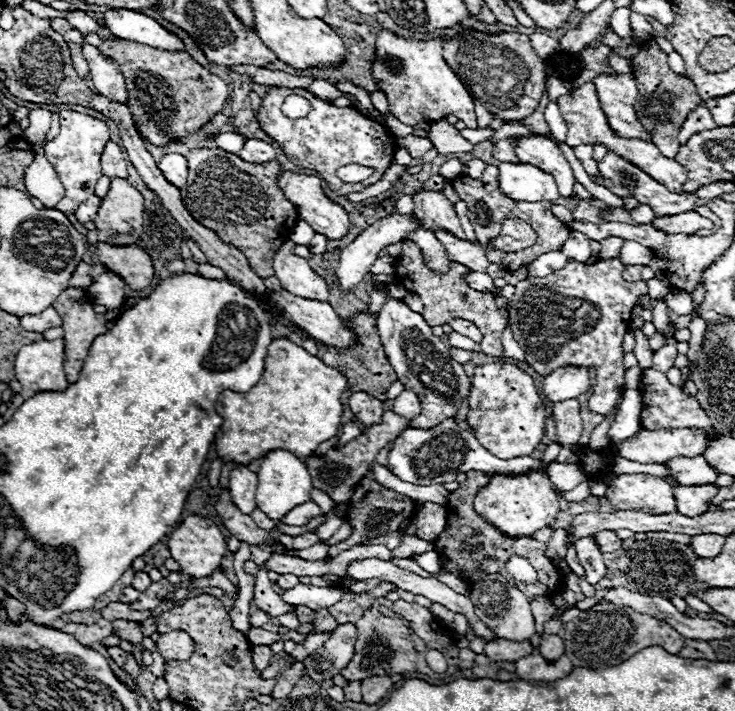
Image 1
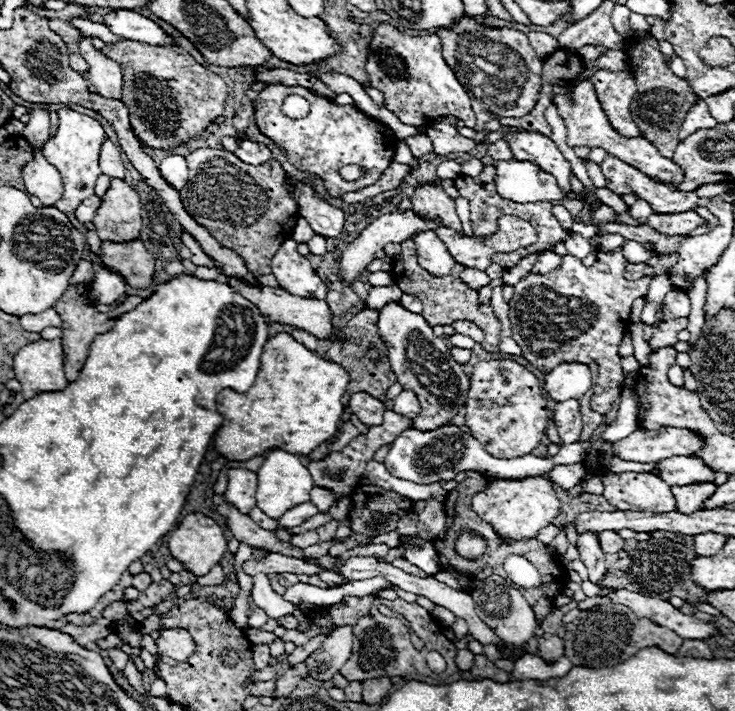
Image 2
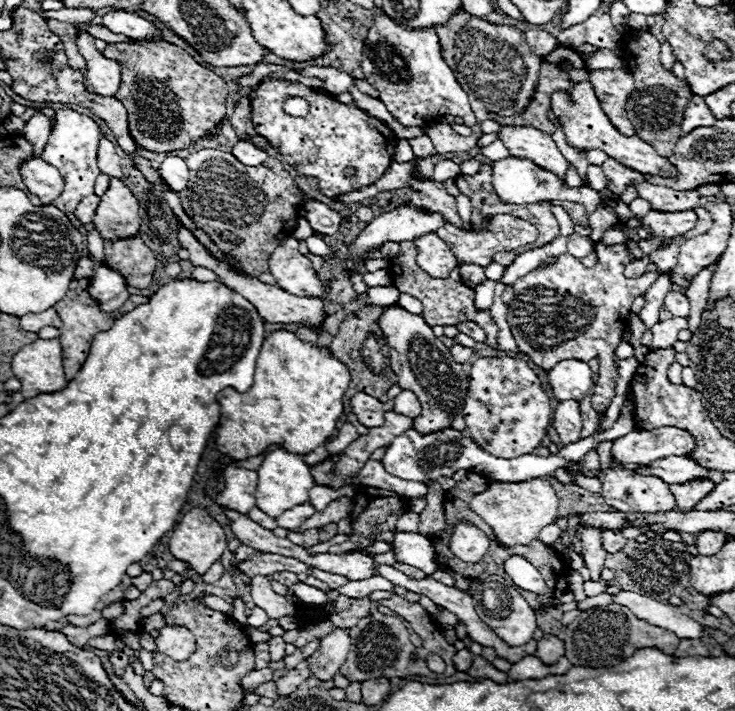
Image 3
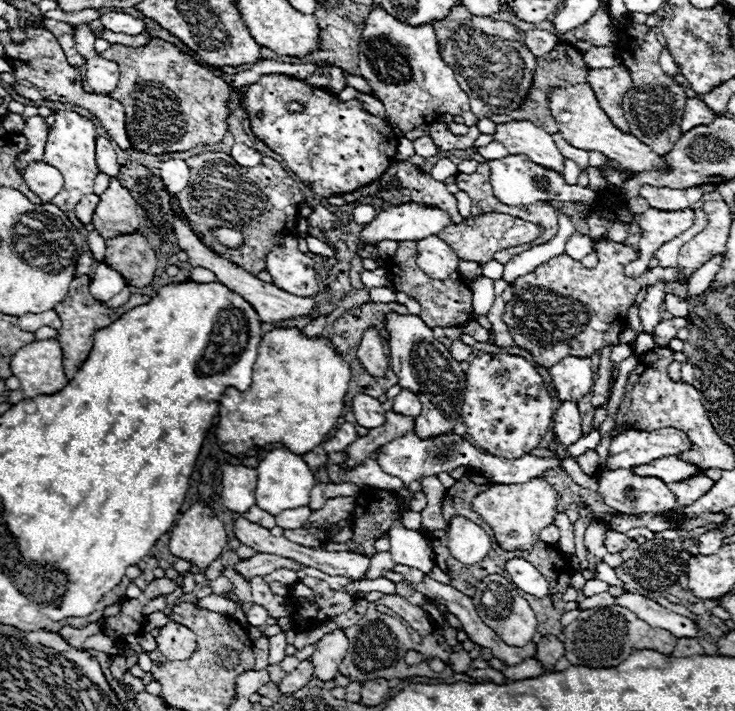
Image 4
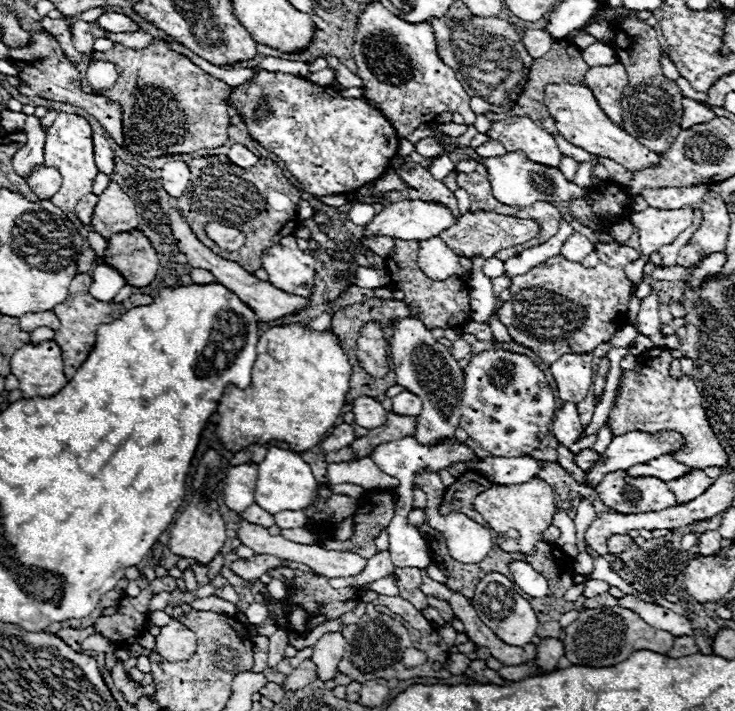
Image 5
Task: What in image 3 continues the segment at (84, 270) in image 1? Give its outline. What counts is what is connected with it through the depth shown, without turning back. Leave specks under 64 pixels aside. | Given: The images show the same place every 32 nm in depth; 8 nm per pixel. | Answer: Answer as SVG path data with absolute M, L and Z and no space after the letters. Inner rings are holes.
M80 258L76 264L76 272L74 272L74 280L86 278L90 280L94 276L94 262L90 258Z

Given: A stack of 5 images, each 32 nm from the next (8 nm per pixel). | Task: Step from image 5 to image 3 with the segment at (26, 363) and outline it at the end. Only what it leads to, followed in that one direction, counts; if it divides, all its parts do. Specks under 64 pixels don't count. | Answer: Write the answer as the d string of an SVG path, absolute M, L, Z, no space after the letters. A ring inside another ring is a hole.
M36 340L18 350L12 358L14 376L22 384L22 396L32 398L66 388L60 340Z

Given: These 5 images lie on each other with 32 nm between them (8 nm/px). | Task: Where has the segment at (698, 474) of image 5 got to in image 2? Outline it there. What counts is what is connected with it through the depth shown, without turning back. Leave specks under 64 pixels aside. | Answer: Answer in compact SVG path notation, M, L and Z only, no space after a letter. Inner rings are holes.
M690 484L690 486L672 486L672 494L676 496L678 512L692 514L702 510L702 504L716 492L716 484Z

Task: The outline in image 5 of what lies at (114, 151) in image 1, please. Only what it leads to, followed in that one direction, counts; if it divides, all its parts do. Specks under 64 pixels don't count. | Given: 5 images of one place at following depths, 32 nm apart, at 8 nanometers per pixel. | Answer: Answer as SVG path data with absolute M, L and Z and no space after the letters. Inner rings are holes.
M94 134L94 160L100 172L114 172L114 150L110 148L110 142L100 134Z

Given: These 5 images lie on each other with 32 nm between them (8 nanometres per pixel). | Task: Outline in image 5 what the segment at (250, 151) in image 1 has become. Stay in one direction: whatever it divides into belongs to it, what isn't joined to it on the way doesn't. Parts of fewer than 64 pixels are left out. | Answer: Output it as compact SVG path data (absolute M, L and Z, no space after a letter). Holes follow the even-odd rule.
M234 144L232 148L230 148L230 152L228 152L228 158L236 164L236 166L240 166L240 168L250 168L250 166L256 166L258 162L260 162L260 158L256 156L256 154L252 154L246 146L242 146L242 144Z

